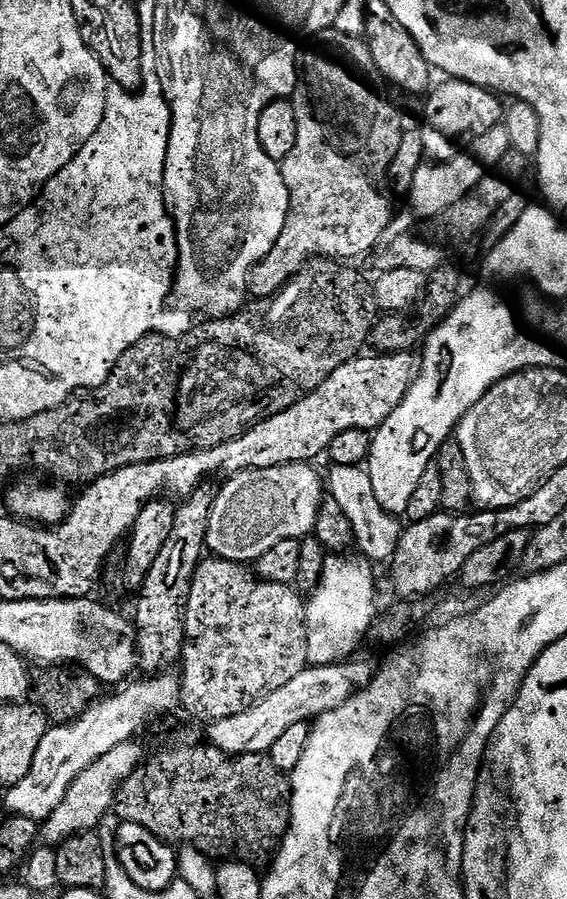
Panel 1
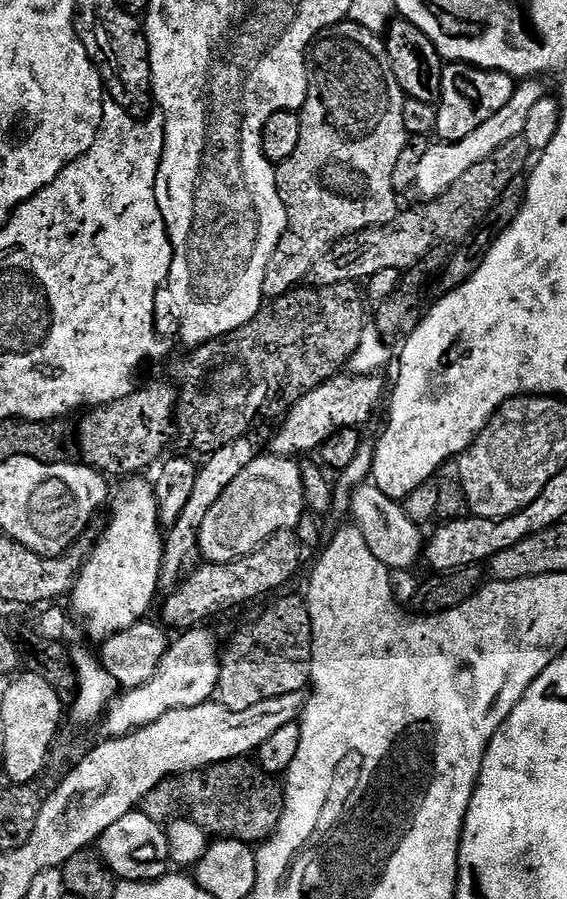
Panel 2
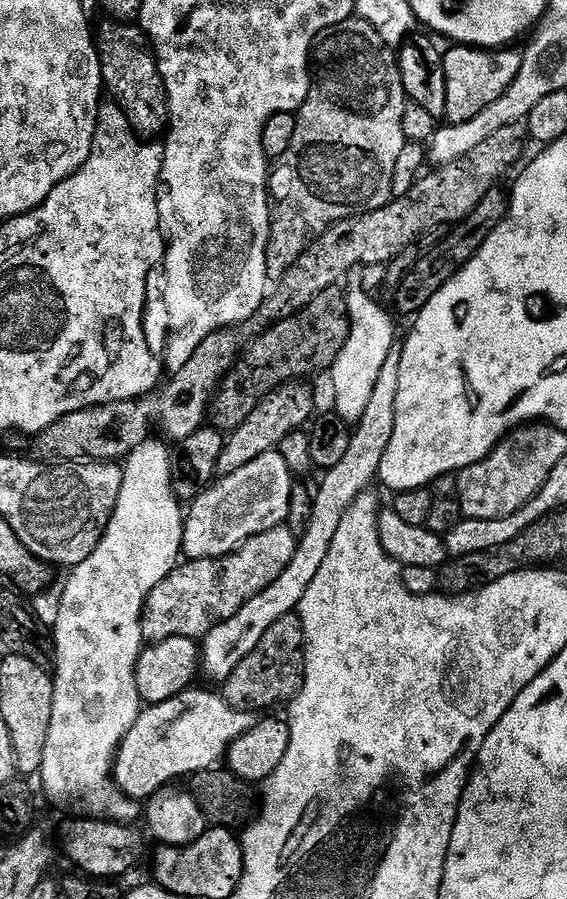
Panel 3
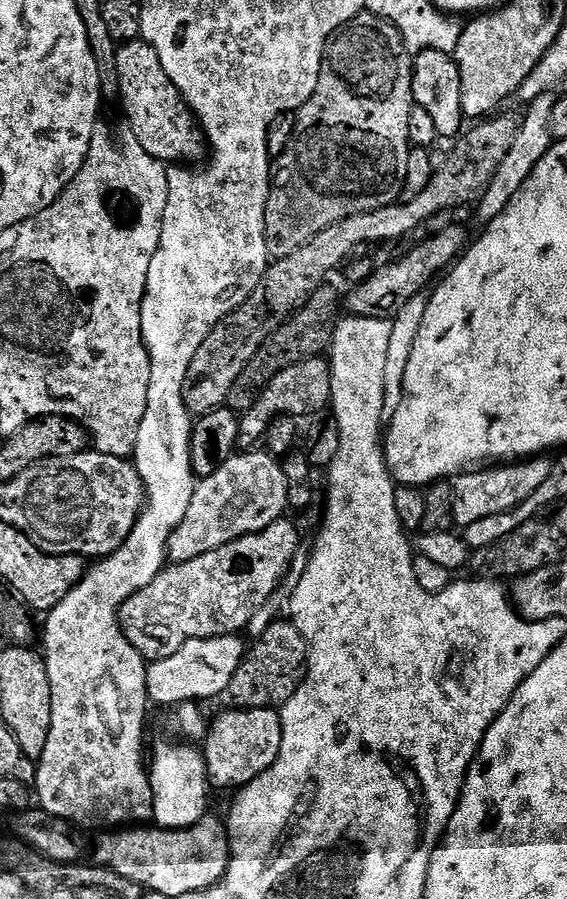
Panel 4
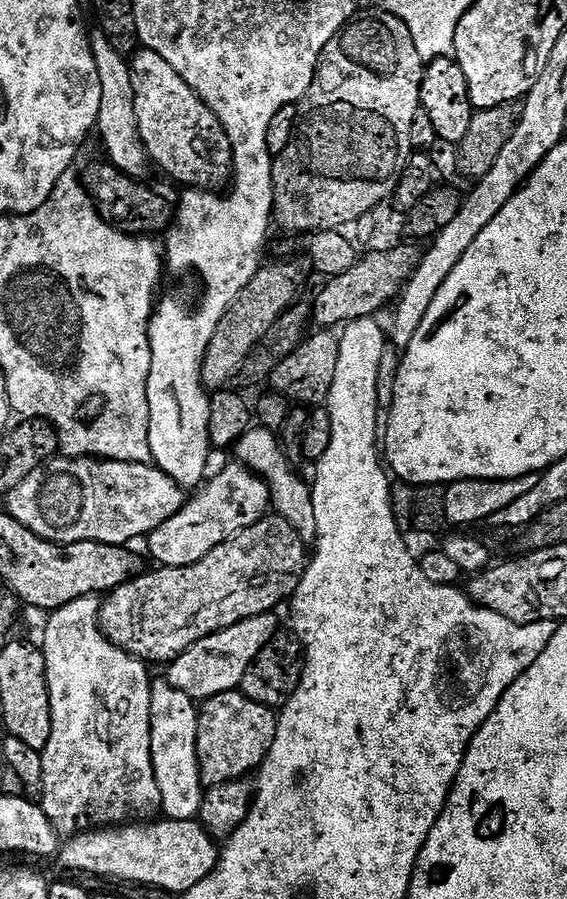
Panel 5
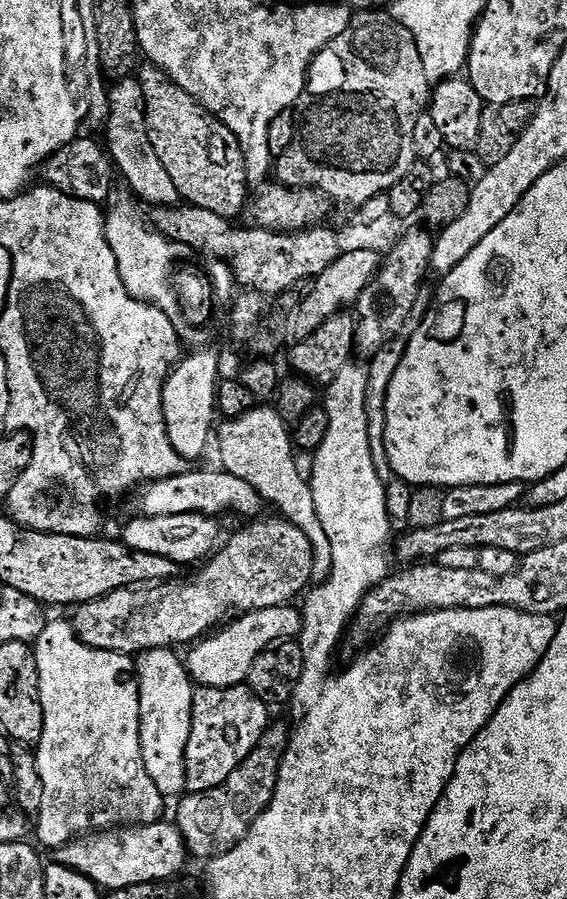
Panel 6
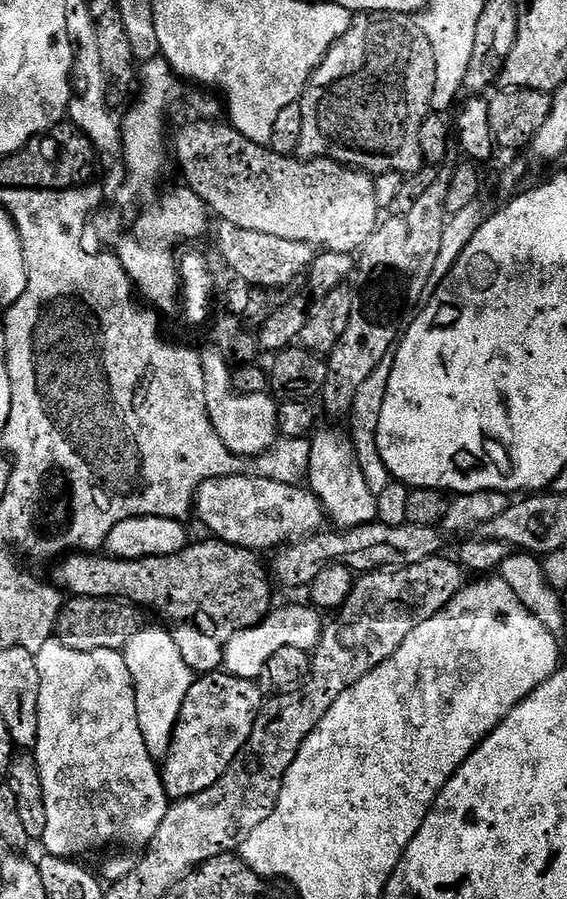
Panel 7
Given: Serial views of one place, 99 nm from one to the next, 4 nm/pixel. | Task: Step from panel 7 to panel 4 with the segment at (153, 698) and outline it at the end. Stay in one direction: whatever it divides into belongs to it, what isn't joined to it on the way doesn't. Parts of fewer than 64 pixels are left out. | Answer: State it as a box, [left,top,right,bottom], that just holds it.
[150,740,210,828]

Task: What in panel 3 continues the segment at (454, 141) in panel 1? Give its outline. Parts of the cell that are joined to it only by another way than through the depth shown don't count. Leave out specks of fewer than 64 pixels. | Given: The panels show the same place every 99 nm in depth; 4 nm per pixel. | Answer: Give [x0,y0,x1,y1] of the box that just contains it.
[443,46,524,124]

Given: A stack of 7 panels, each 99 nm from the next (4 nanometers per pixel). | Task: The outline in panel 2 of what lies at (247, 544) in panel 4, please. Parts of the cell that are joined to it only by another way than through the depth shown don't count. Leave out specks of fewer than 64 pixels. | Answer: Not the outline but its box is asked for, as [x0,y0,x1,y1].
[163,530,302,630]

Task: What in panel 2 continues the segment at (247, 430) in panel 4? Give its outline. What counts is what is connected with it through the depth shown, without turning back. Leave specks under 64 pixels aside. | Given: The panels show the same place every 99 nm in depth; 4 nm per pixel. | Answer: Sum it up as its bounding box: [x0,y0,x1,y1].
[159,438,258,589]

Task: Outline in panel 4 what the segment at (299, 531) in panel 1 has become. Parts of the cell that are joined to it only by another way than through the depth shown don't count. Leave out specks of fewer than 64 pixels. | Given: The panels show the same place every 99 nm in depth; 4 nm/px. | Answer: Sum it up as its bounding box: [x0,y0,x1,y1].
[168,450,287,564]

